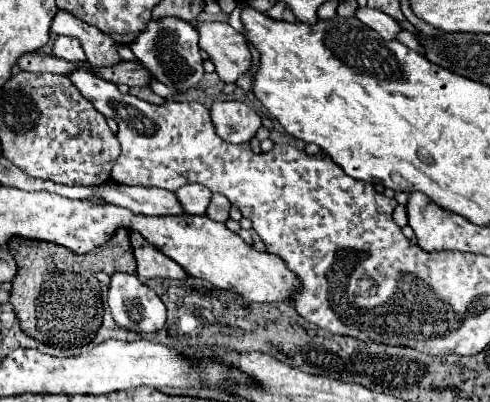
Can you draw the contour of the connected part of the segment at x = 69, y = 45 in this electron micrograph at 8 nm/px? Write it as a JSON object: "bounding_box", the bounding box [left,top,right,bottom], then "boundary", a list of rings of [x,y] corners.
{"bounding_box":[53,36,85,62],"boundary":[[[59,36],[53,44],[53,54],[61,60],[69,60],[69,62],[85,62],[85,54],[81,50],[81,44],[75,38],[67,38],[67,36]]]}

